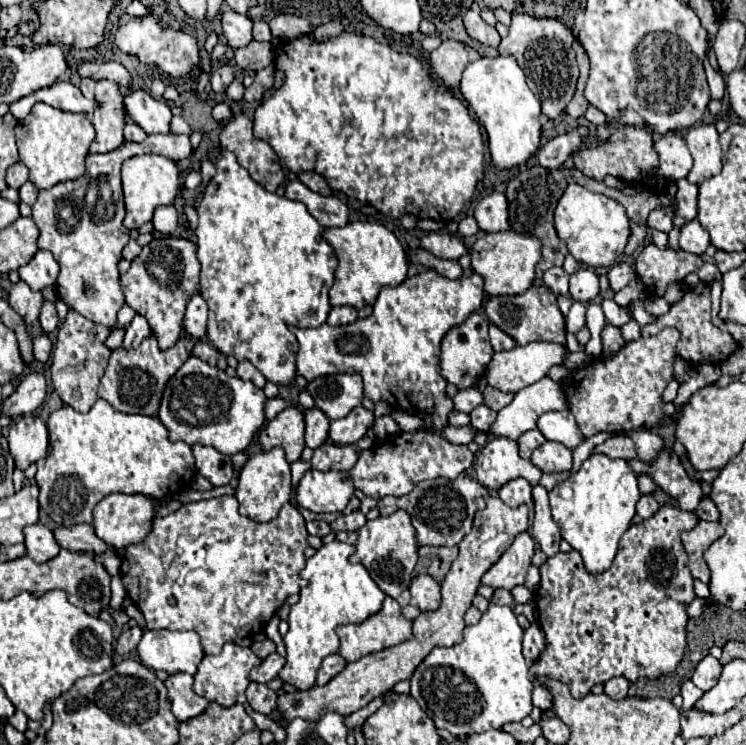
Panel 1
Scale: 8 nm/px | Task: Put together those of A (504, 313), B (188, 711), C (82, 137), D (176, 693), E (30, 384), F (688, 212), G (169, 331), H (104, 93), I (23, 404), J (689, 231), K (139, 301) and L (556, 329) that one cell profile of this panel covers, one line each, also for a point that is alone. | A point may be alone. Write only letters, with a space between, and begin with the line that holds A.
A L
B D
C
E I
F
G K
H
J

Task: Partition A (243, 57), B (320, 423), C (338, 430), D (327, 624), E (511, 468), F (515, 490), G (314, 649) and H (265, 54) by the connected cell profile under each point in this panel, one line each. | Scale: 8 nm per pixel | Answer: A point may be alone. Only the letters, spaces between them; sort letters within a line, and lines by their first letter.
A H
B
C
D G
E
F

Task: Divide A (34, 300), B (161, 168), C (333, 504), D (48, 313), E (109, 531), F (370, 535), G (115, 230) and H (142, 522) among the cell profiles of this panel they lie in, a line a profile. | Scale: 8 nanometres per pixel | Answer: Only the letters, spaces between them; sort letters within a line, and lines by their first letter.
A
B
C
D
E H
F
G

